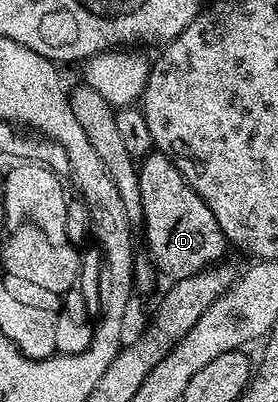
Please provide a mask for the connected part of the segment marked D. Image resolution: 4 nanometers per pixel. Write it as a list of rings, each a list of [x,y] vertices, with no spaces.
[[[151,152],[139,163],[138,192],[142,196],[142,225],[148,241],[151,261],[168,280],[194,276],[215,266],[226,249],[224,233],[214,220],[214,212],[206,208],[206,200],[186,184],[186,176],[165,154]]]

